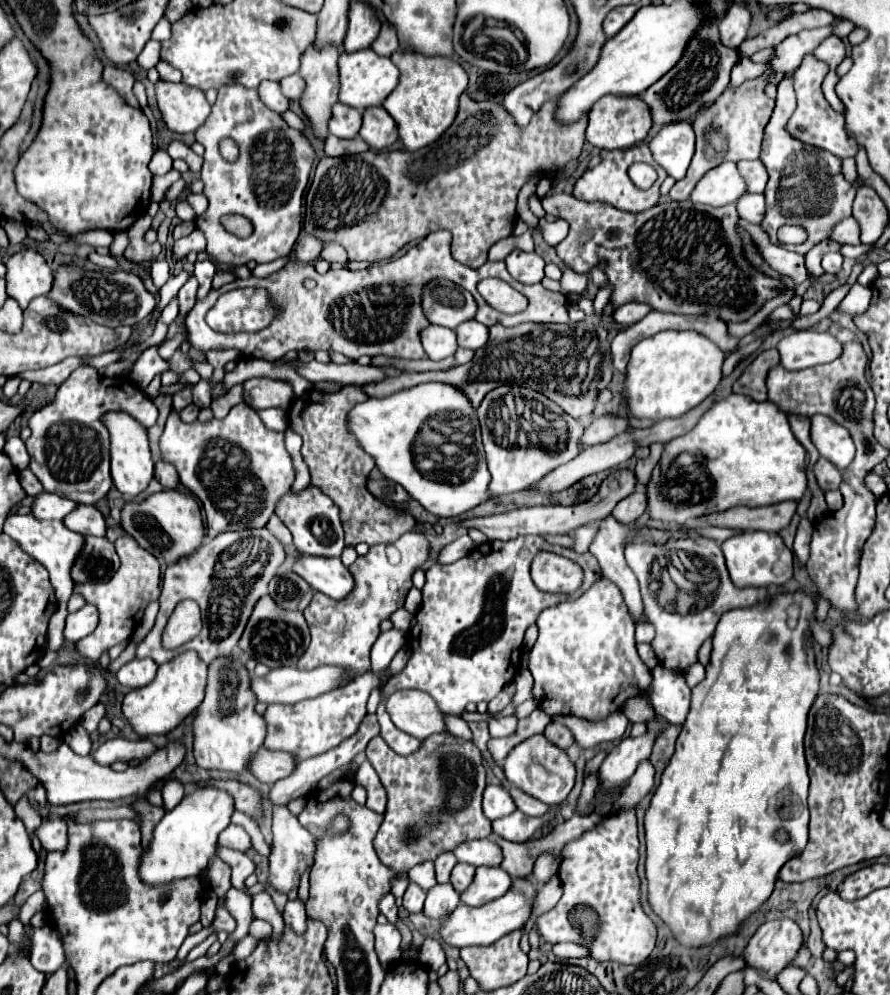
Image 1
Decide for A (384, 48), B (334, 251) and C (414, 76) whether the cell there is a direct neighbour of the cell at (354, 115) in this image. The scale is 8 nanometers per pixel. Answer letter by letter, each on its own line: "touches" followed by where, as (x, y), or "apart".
A: apart
B: apart
C: apart

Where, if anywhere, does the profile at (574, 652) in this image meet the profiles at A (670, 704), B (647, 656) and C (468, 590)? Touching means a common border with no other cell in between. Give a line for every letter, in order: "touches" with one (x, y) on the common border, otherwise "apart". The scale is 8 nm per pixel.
A: touches (650, 682)
B: touches (641, 658)
C: touches (569, 597)

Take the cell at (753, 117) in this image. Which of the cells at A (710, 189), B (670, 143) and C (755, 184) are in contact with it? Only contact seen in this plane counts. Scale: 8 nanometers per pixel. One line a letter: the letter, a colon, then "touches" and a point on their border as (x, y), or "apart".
A: touches (710, 170)
B: touches (693, 153)
C: touches (747, 159)

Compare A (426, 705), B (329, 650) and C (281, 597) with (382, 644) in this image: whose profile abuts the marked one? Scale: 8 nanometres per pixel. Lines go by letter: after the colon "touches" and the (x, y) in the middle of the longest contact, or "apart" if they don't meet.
A: apart
B: touches (371, 649)
C: apart

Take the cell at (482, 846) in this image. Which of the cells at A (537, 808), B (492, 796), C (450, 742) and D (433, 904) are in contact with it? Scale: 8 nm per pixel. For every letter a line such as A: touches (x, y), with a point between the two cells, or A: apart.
A: apart
B: apart
C: touches (470, 840)
D: apart

